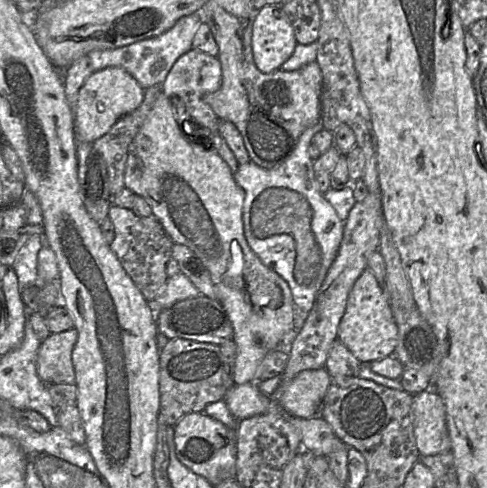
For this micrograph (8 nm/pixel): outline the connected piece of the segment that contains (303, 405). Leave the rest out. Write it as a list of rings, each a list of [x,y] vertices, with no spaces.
[[[325,367],[304,370],[282,383],[272,397],[285,411],[295,417],[316,417],[330,383],[331,377]]]

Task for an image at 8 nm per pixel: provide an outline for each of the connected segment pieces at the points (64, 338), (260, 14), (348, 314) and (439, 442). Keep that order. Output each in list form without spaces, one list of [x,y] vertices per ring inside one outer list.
[[[78,331],[50,334],[40,342],[37,374],[44,384],[75,384],[72,351],[78,340]]]
[[[270,4],[255,12],[251,46],[253,60],[258,70],[270,73],[280,69],[281,65],[292,55],[297,45],[293,28],[280,4]]]
[[[365,269],[355,281],[338,326],[337,337],[361,362],[370,363],[394,355],[398,342],[398,327],[384,287],[370,269]]]
[[[433,389],[413,395],[412,415],[420,456],[433,456],[450,451],[445,405]]]

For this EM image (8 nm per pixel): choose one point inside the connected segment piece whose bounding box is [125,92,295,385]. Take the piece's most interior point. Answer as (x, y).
(192, 192)

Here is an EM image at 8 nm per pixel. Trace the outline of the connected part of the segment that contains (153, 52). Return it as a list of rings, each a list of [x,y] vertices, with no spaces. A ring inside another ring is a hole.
[[[195,12],[181,17],[170,29],[158,36],[119,48],[93,50],[88,53],[93,71],[117,66],[135,78],[143,90],[161,85],[178,58],[192,49],[192,40],[200,23],[200,13]]]

